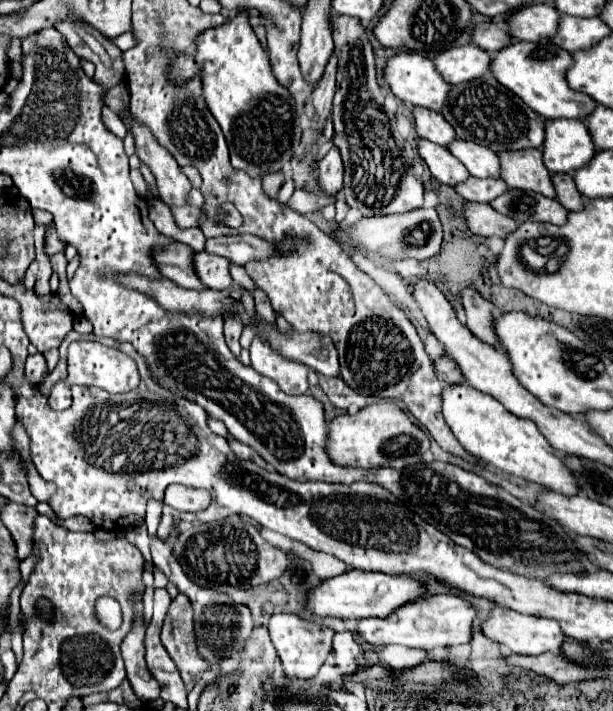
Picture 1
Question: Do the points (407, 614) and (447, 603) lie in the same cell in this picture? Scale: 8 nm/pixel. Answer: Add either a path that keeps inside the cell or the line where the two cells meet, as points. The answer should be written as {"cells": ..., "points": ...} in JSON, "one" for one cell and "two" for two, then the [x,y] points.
{"cells":"one","points":[[414,610]]}

